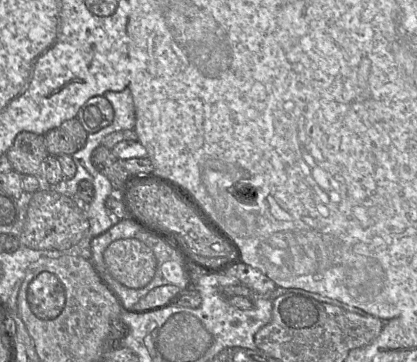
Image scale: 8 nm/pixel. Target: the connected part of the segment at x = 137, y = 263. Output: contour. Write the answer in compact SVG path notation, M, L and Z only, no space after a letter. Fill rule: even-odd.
M137 238L112 242L104 252L104 261L112 277L128 288L144 288L156 274L153 251Z

